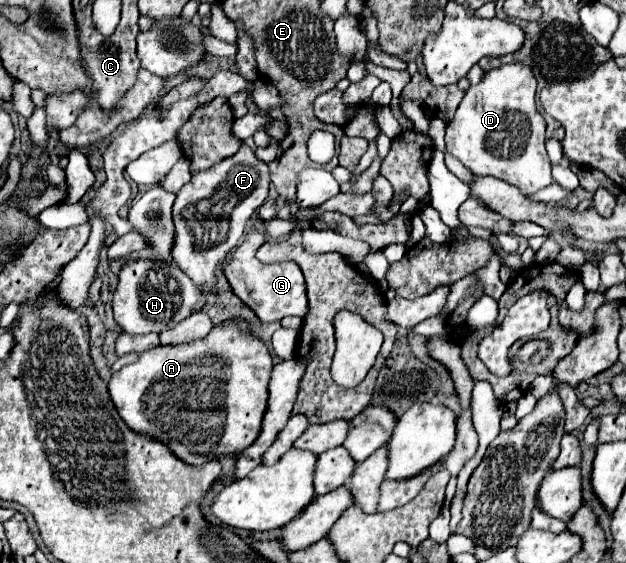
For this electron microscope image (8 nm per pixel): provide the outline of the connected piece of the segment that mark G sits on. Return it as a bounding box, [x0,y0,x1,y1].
[224,230,308,322]

